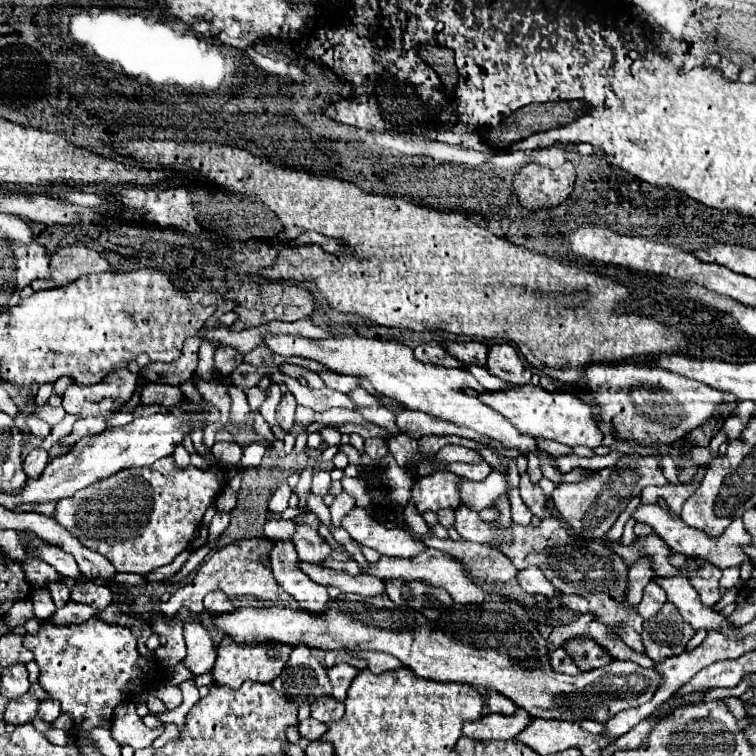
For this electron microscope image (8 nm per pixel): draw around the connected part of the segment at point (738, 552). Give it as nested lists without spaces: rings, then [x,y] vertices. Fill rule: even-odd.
[[[640,503],[636,507],[636,511],[632,513],[632,519],[638,521],[638,523],[646,523],[652,527],[652,531],[672,549],[672,551],[678,551],[678,553],[684,553],[684,555],[690,555],[690,557],[702,557],[704,561],[710,561],[712,565],[716,565],[718,569],[726,569],[726,567],[740,567],[740,563],[744,561],[750,561],[744,551],[742,551],[742,545],[750,545],[750,535],[746,533],[744,525],[742,525],[742,519],[734,519],[734,523],[718,537],[710,537],[706,531],[700,531],[700,529],[694,529],[690,525],[686,525],[682,519],[678,517],[672,517],[664,507],[660,507],[658,503],[652,503],[652,505],[646,505],[646,503]]]

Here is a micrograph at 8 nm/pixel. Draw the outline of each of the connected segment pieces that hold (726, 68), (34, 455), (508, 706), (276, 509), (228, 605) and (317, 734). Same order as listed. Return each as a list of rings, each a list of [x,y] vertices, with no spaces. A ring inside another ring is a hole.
[[[712,55],[712,57],[706,61],[706,65],[714,65],[714,67],[718,67],[718,69],[724,73],[724,77],[726,77],[726,79],[730,79],[730,81],[736,81],[736,79],[738,79],[740,67],[738,67],[738,65],[734,65],[728,57]]]
[[[40,447],[32,449],[26,457],[24,457],[24,473],[28,477],[38,477],[38,473],[48,465],[48,453]]]
[[[494,689],[488,691],[486,703],[488,703],[488,709],[490,709],[492,713],[504,713],[504,715],[510,715],[510,713],[514,713],[514,709],[516,709],[516,705],[514,705],[510,699],[502,697],[500,693],[494,693]]]
[[[280,483],[268,501],[268,509],[272,513],[282,513],[288,507],[290,495],[292,495],[292,489],[288,487],[288,483]]]
[[[218,589],[206,595],[204,607],[206,607],[206,611],[212,613],[212,615],[222,615],[222,613],[232,613],[232,611],[236,611],[234,603],[232,603],[222,591],[218,591]]]
[[[308,717],[306,721],[302,721],[300,725],[298,725],[298,729],[300,729],[300,735],[304,737],[304,739],[308,739],[308,741],[316,741],[316,739],[320,739],[324,733],[326,733],[326,725],[322,725],[322,723],[318,723],[318,721],[314,721],[312,717]]]

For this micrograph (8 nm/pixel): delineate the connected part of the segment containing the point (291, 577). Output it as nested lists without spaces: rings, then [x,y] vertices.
[[[274,541],[270,563],[274,579],[288,595],[292,595],[300,603],[302,611],[326,613],[330,603],[328,591],[322,585],[310,581],[310,577],[306,577],[304,573],[300,573],[298,555],[290,541]]]

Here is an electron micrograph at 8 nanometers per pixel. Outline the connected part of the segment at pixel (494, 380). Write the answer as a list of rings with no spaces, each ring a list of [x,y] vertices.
[[[462,365],[462,369],[466,369],[466,371],[470,371],[474,377],[476,377],[476,381],[484,387],[484,389],[488,389],[488,391],[494,391],[494,389],[500,389],[502,385],[504,385],[504,381],[502,379],[498,379],[498,377],[494,377],[486,367],[476,367],[476,365]]]

